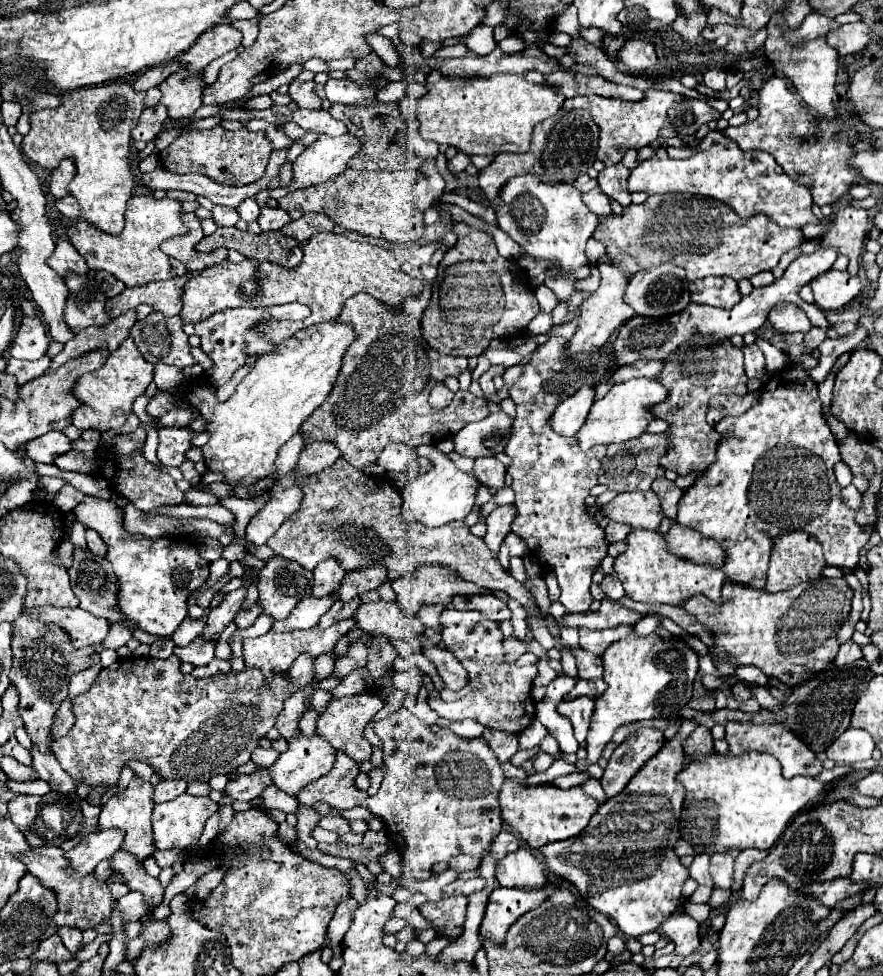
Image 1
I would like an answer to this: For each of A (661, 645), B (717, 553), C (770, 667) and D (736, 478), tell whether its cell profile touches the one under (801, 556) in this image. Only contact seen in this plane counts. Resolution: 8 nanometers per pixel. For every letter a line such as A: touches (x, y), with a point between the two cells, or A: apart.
A: apart
B: apart
C: touches (791, 587)
D: touches (789, 532)

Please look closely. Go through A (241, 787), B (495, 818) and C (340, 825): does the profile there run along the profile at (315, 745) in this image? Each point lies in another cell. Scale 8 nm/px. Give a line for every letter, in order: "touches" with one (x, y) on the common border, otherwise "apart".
A: touches (270, 776)
B: touches (319, 777)
C: apart

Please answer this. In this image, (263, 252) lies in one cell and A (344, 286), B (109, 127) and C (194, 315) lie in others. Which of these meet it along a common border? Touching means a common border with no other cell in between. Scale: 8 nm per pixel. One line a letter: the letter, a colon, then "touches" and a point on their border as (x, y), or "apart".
A: touches (284, 265)
B: apart
C: touches (252, 259)

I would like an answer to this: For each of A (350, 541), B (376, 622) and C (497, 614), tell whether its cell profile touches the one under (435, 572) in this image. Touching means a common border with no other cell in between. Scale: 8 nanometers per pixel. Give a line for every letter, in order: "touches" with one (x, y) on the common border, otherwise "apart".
A: touches (451, 569)
B: touches (402, 610)
C: touches (469, 595)

